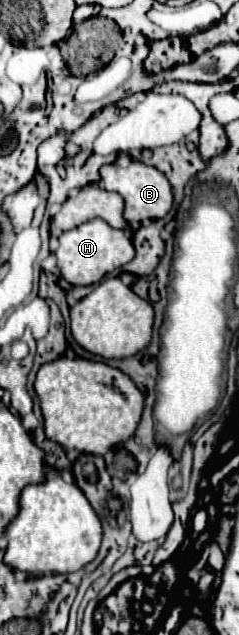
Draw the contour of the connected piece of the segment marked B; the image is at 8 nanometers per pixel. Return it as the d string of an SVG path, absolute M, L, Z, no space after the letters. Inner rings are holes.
M132 158L127 166L119 166L119 164L101 166L99 174L101 174L99 186L103 190L117 192L123 198L123 218L127 220L127 224L141 224L143 220L163 218L173 206L173 192L169 180L165 178L163 172L159 172L153 166L147 166Z

